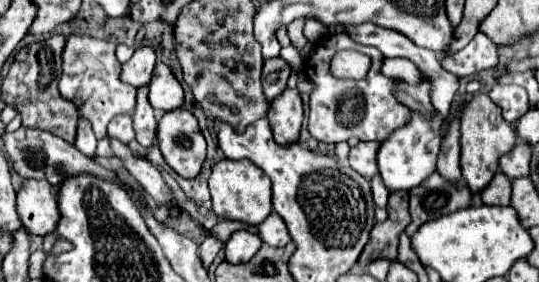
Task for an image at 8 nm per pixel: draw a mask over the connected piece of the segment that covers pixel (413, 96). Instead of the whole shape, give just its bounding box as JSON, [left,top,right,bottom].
[393,77,435,117]

